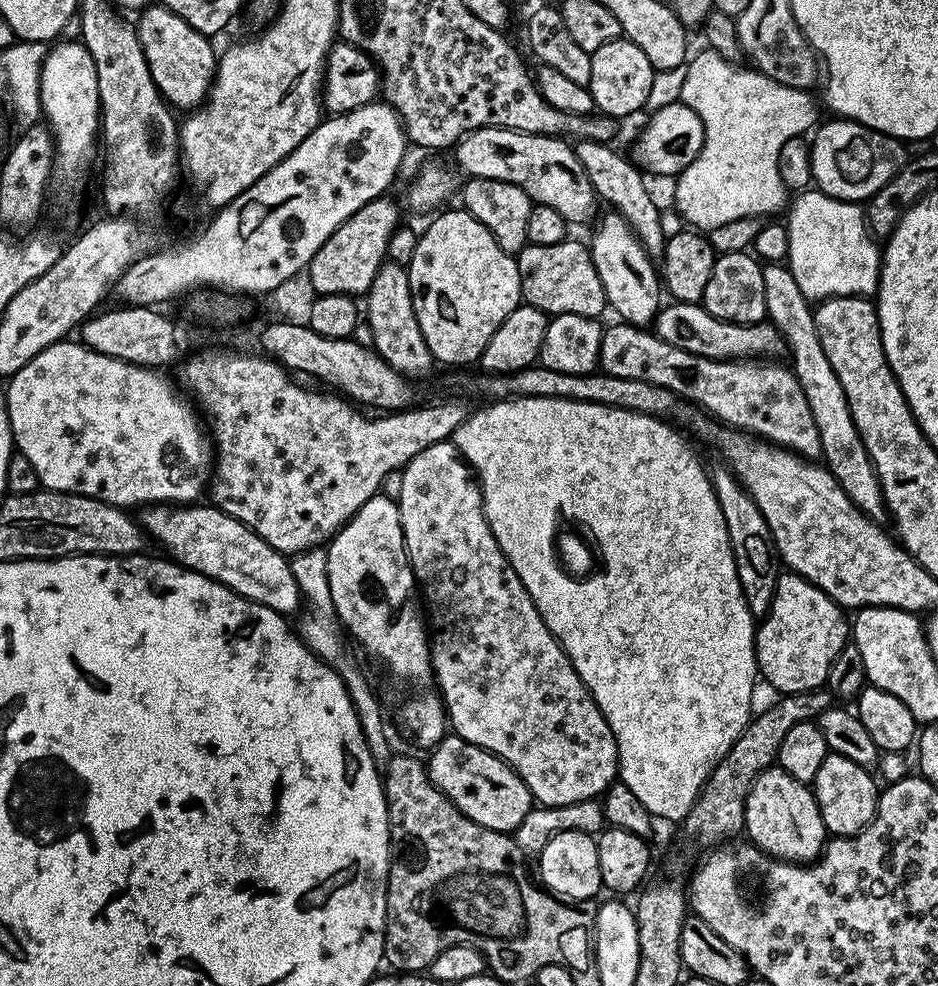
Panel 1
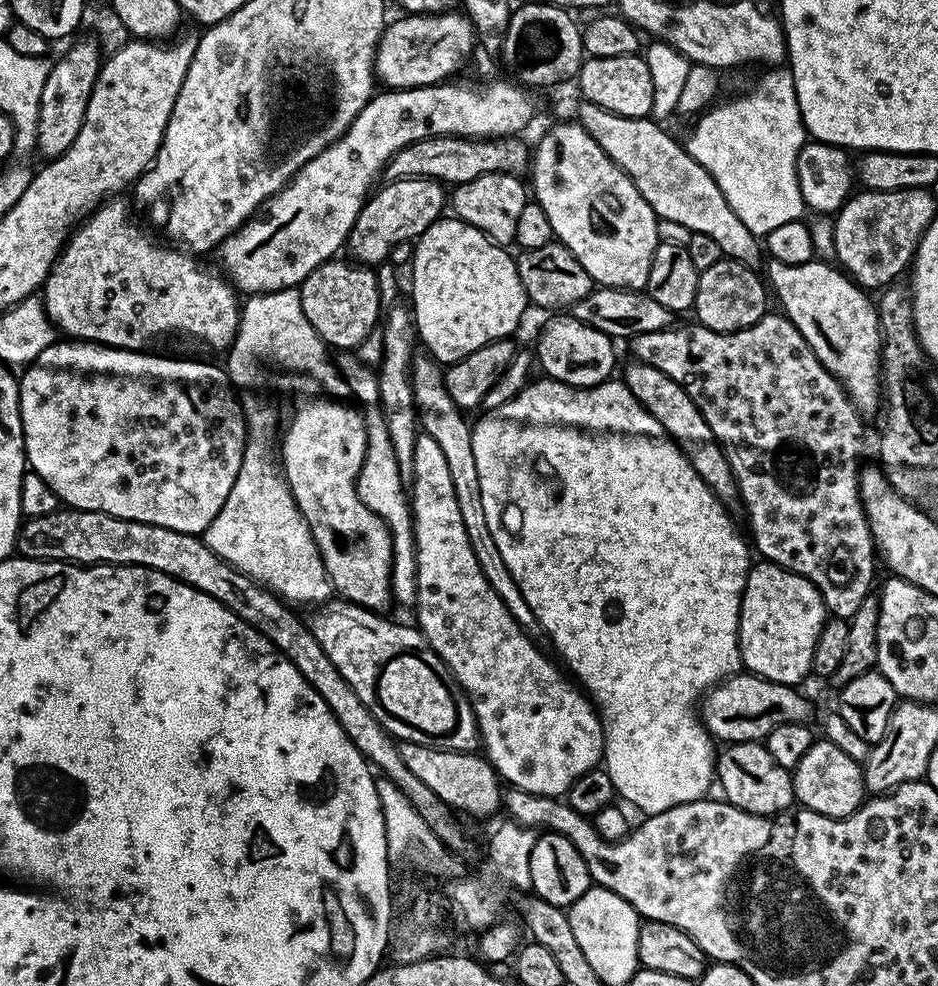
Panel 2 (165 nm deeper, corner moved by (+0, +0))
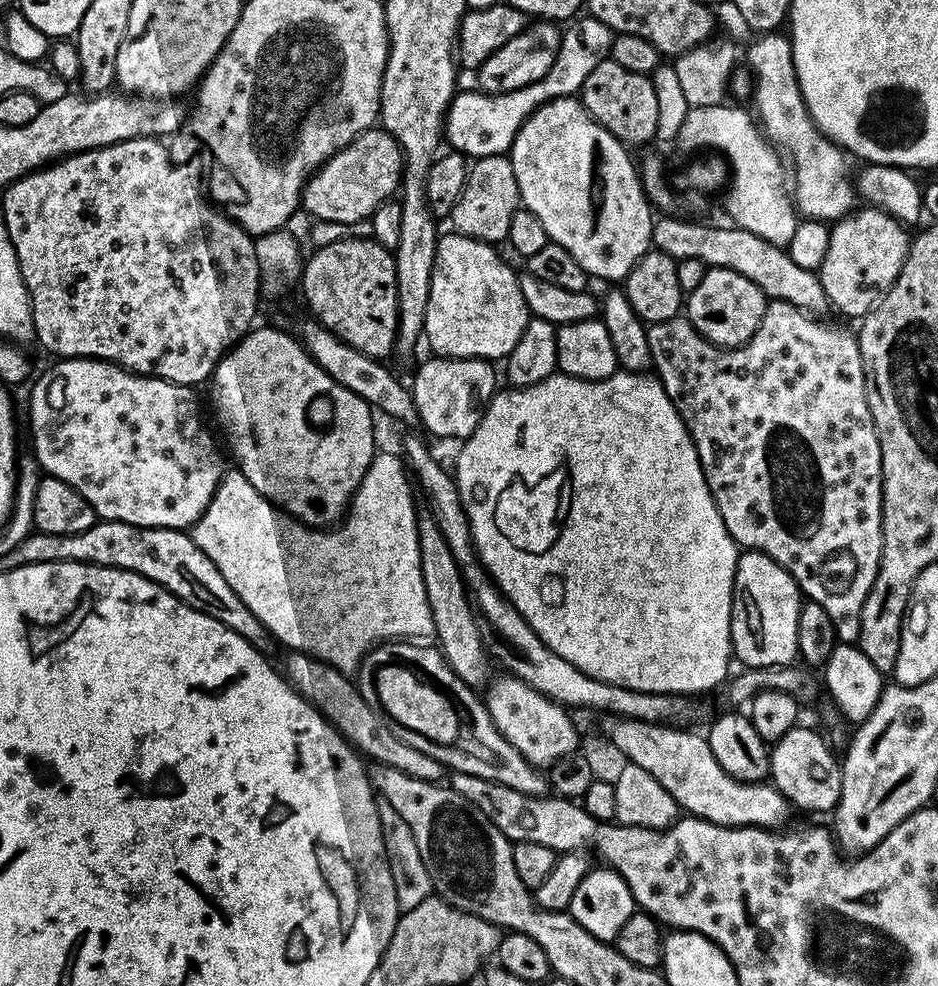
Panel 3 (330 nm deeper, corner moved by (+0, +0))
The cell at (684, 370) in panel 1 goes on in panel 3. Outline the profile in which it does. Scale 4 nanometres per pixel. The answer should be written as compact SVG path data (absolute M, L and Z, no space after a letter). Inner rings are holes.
M768 300L758 331L736 348L711 344L705 336L698 334L696 327L683 315L647 325L648 341L652 368L668 397L678 405L680 416L692 435L704 477L710 486L710 494L718 506L718 514L722 514L722 522L726 522L726 530L730 530L741 549L764 552L774 558L774 562L781 564L795 578L801 593L808 600L818 602L818 606L822 606L822 610L832 616L837 641L856 644L860 638L862 602L866 602L866 594L870 594L870 586L874 586L874 574L878 574L878 562L882 554L882 450L868 405L859 339L853 333L851 336L820 320L823 319L813 318L785 300Z

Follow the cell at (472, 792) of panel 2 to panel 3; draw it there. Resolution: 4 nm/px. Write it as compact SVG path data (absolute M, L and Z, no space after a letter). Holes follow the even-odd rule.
M285 651L284 668L282 675L289 684L295 688L296 693L304 697L308 703L324 715L324 719L348 741L349 745L361 757L377 764L385 764L388 768L402 770L410 774L410 778L419 780L439 781L440 775L446 772L444 765L438 762L438 758L430 758L430 754L422 754L422 750L414 750L398 734L390 731L390 726L370 710L366 698L360 696L359 687L354 683L351 675L340 672L337 668L331 668L324 660L316 660L313 656L307 656L304 652Z

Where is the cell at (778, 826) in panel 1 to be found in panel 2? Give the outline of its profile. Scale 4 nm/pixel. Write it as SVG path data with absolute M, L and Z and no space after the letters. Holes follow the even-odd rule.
M760 742L727 745L719 753L715 779L718 781L718 788L720 784L724 791L721 792L723 799L750 814L773 817L787 813L788 807L794 804L792 772L778 766L778 762L770 758L767 747Z

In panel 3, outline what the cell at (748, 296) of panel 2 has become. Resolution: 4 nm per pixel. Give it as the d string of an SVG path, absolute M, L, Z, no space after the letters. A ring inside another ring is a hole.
M709 267L706 278L702 283L687 293L686 318L711 344L718 344L722 348L736 348L744 344L760 328L764 317L766 297L764 291L750 278L742 278L729 268Z

